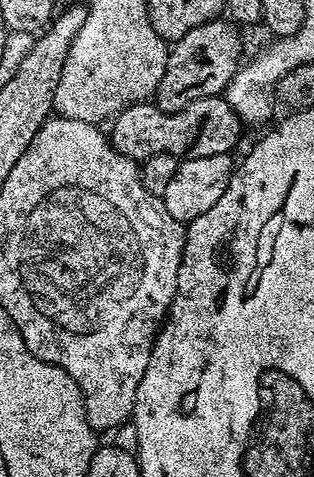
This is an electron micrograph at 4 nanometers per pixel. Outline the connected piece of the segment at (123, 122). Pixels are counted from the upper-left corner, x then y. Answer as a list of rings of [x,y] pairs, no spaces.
[[[221,95],[191,101],[191,105],[179,113],[163,113],[153,101],[132,103],[117,112],[111,126],[113,131],[110,130],[108,136],[113,148],[127,158],[138,161],[149,159],[155,153],[171,153],[191,159],[228,155],[240,141],[243,130],[241,118]]]

